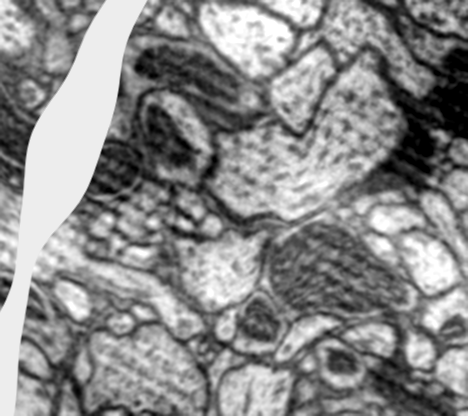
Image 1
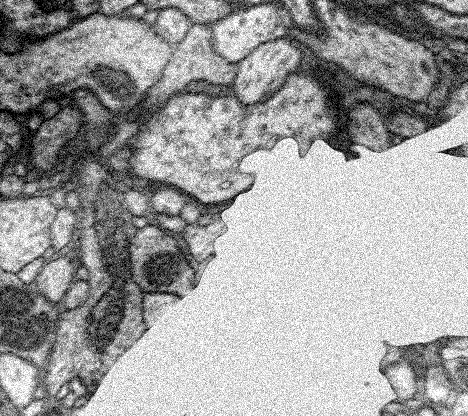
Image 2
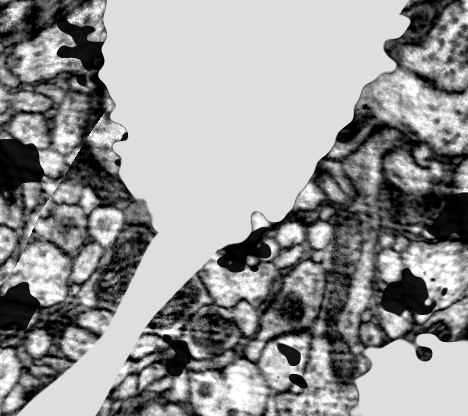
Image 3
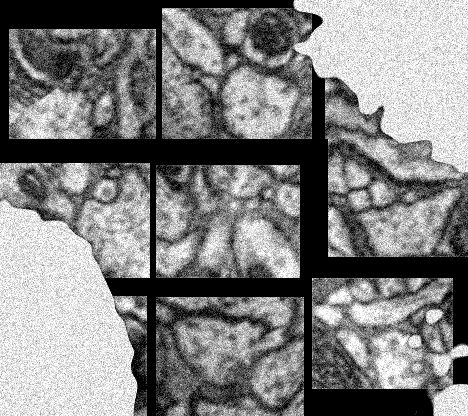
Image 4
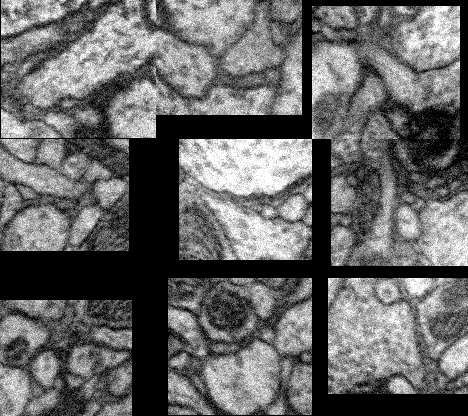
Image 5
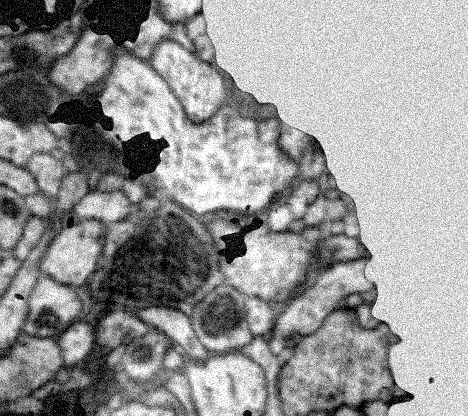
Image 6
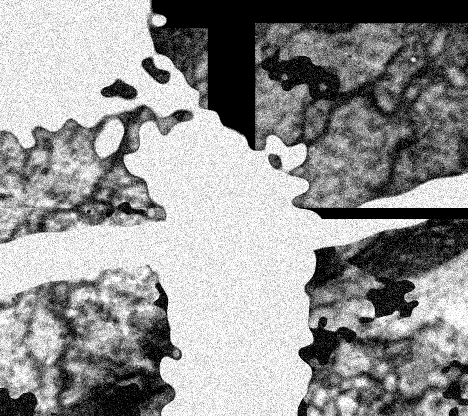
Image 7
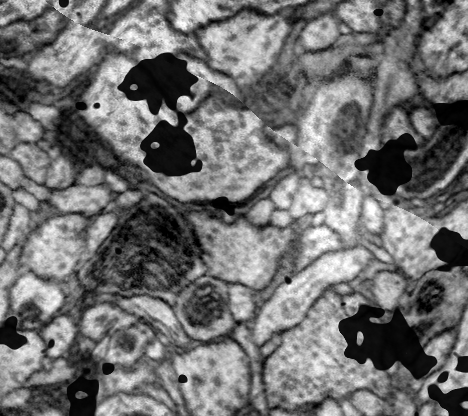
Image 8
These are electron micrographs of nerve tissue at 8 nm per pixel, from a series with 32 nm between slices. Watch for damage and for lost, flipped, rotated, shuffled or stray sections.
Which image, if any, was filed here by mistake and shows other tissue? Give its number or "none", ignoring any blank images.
7

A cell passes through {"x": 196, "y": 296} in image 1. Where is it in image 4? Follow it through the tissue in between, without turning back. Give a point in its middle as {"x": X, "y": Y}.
{"x": 402, "y": 230}

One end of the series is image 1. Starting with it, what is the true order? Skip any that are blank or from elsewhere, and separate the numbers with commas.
1, 6, 8, 4, 5, 3, 2

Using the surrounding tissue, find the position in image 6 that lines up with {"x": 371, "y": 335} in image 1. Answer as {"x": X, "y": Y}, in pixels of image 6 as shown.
{"x": 121, "y": 326}

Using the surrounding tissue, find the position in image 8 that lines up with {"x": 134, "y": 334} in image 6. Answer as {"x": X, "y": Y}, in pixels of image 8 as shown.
{"x": 119, "y": 324}

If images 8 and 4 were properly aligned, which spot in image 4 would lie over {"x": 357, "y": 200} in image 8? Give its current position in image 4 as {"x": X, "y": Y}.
{"x": 120, "y": 90}

